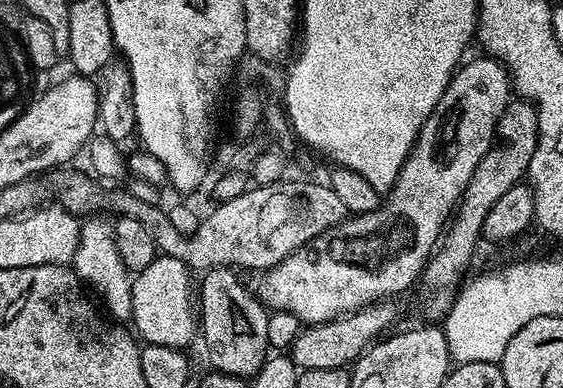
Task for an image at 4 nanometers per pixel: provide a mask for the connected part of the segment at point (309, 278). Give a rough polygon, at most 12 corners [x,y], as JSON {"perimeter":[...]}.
{"perimeter":[[455,70],[382,204],[262,274],[319,325],[420,280],[511,77]]}

